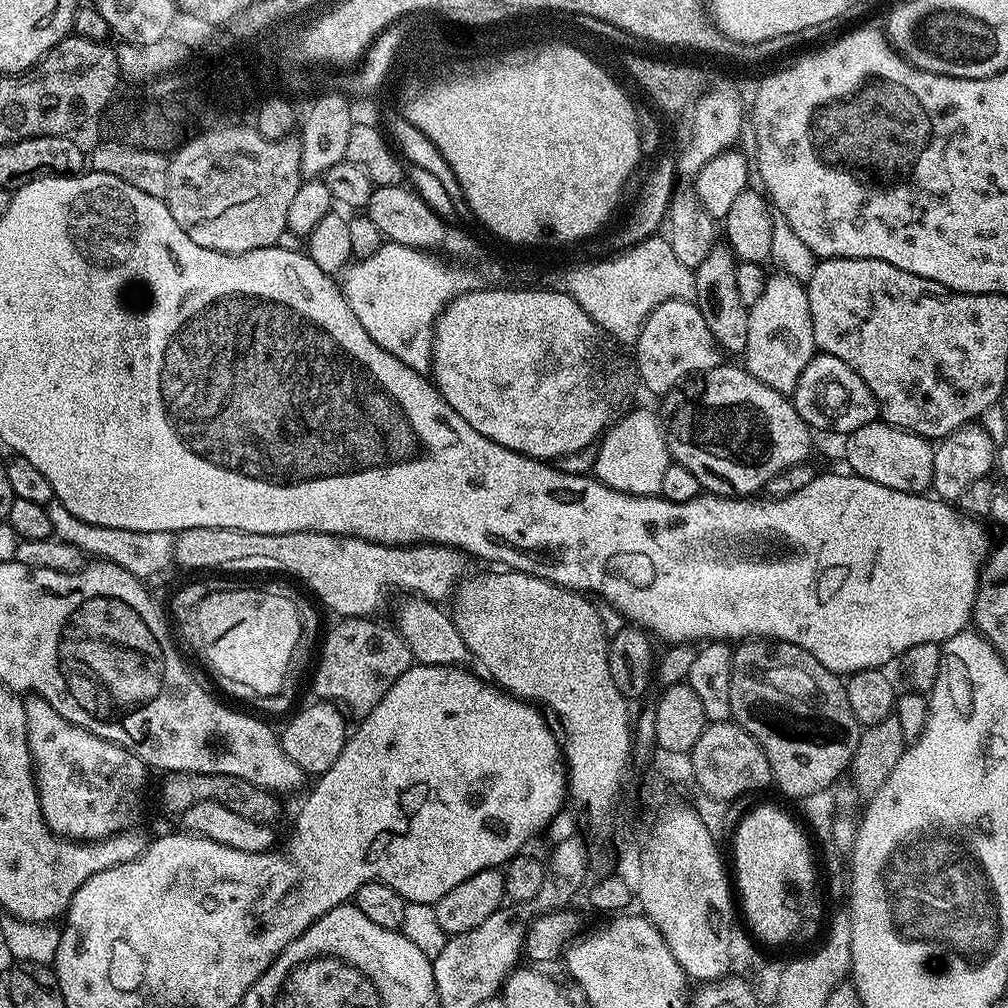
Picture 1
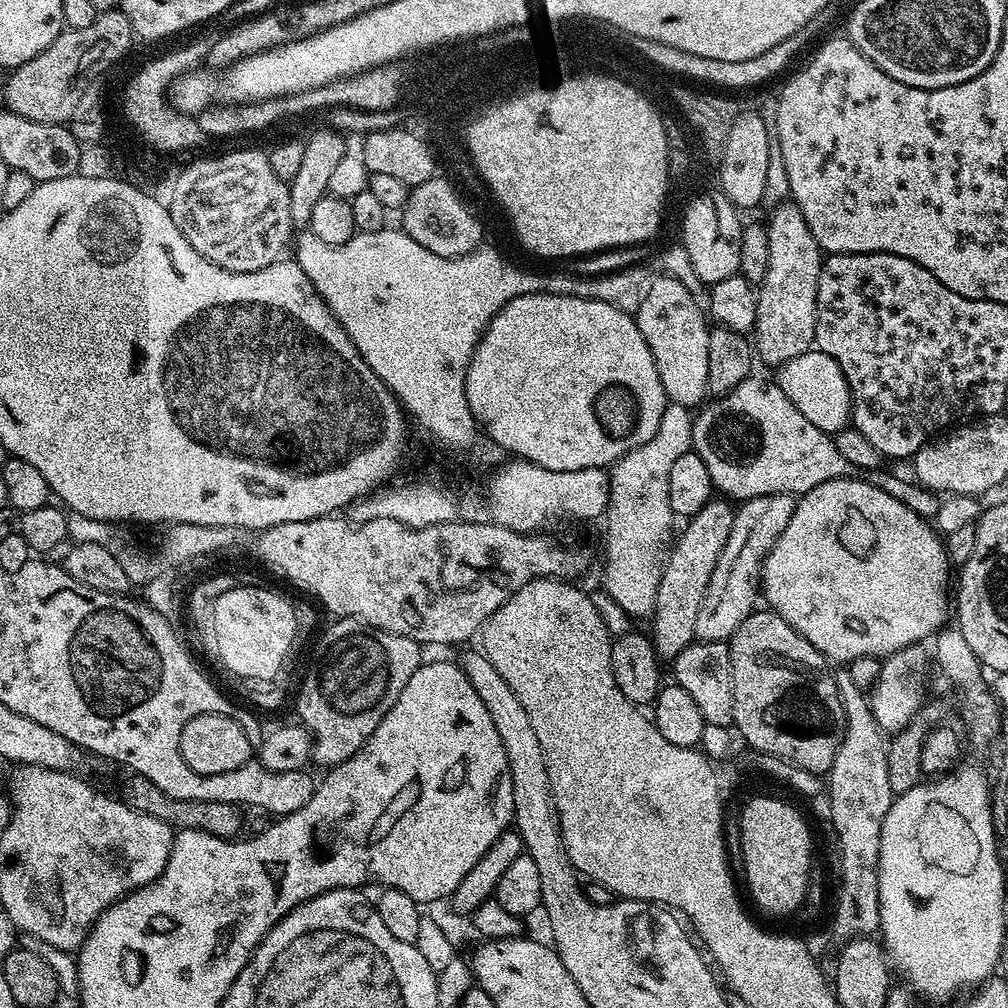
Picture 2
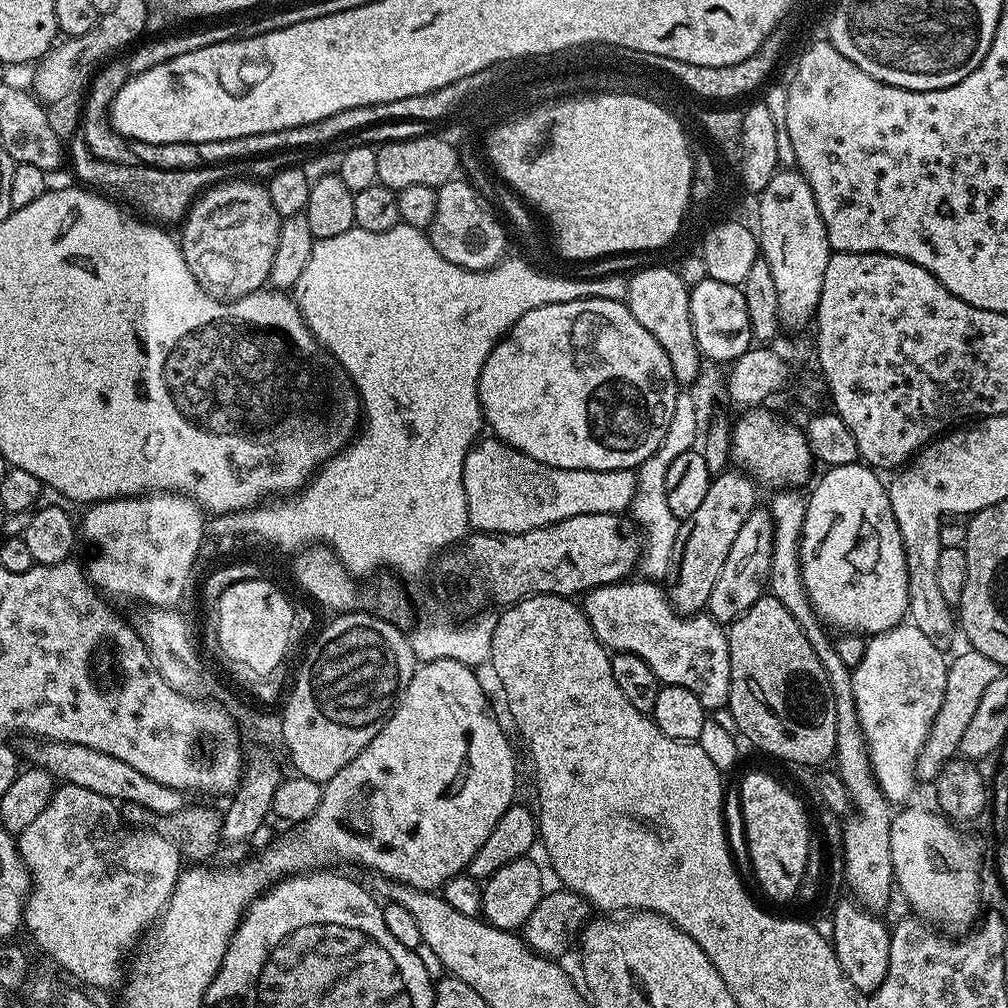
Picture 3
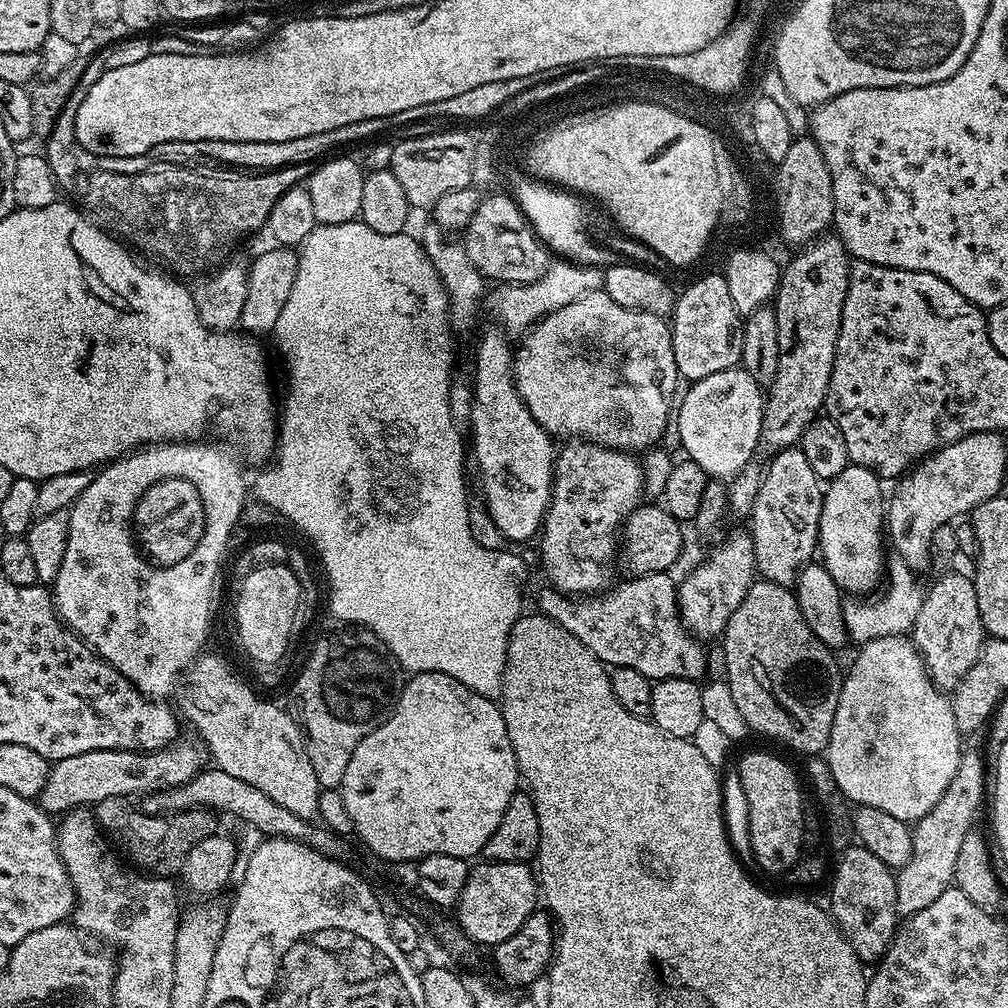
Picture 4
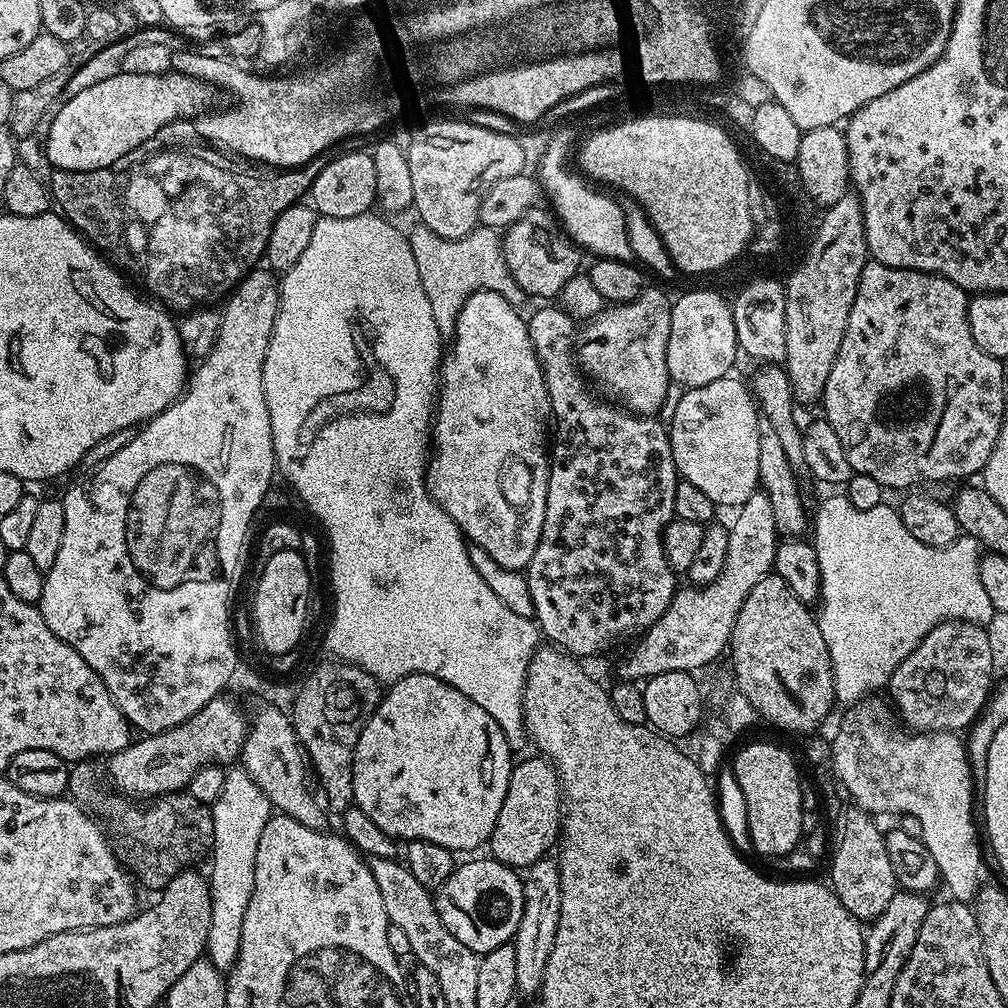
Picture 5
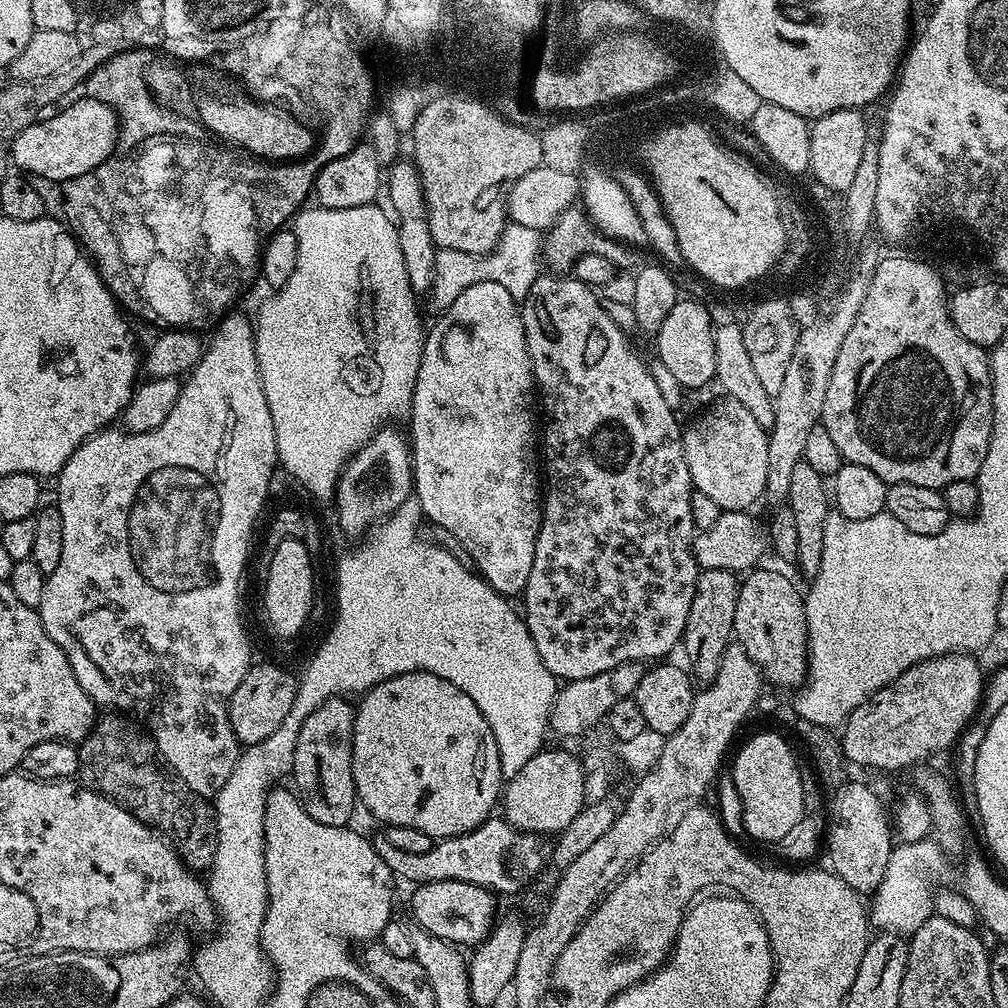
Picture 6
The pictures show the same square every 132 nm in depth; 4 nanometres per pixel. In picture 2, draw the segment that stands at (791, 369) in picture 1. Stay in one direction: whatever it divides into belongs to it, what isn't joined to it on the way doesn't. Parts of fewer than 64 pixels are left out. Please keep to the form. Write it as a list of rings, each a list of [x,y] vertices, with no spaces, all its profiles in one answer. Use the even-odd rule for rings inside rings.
[[[791,202],[777,204],[771,209],[772,217],[766,220],[770,242],[770,266],[766,278],[758,286],[756,298],[756,326],[754,329],[754,352],[768,364],[779,366],[798,358],[798,354],[809,351],[816,343],[816,299],[818,278],[822,263],[822,249],[814,238],[808,223],[802,218],[802,210]]]

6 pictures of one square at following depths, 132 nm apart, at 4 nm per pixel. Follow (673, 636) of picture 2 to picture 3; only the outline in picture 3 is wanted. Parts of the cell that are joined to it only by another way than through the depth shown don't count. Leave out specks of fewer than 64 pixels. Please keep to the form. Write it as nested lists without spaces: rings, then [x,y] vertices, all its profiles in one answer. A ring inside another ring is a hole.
[[[727,470],[712,477],[705,500],[686,521],[686,531],[666,581],[668,601],[677,612],[700,614],[707,609],[710,590],[714,590],[714,582],[718,582],[718,574],[722,574],[722,565],[726,554],[730,554],[730,546],[734,546],[734,537],[758,506],[756,488],[757,481],[739,470]]]

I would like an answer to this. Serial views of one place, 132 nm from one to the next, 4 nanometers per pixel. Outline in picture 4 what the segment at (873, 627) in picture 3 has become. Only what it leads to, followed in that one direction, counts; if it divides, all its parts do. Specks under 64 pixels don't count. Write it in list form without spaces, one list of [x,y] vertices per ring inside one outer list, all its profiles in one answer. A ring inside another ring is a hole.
[[[849,463],[842,474],[827,481],[822,502],[822,518],[820,519],[819,559],[830,570],[830,578],[838,582],[838,586],[848,594],[870,594],[886,572],[884,546],[886,550],[886,492],[880,489],[881,477],[857,464]]]

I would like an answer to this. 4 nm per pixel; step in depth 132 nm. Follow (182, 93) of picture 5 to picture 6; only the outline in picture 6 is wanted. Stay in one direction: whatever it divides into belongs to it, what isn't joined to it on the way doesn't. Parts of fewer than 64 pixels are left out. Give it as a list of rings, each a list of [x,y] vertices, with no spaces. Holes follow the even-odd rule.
[[[68,104],[56,111],[37,120],[11,140],[10,160],[15,167],[16,164],[20,167],[17,169],[21,173],[32,178],[41,176],[44,180],[63,182],[94,170],[94,166],[109,159],[117,151],[120,122],[110,106]]]

